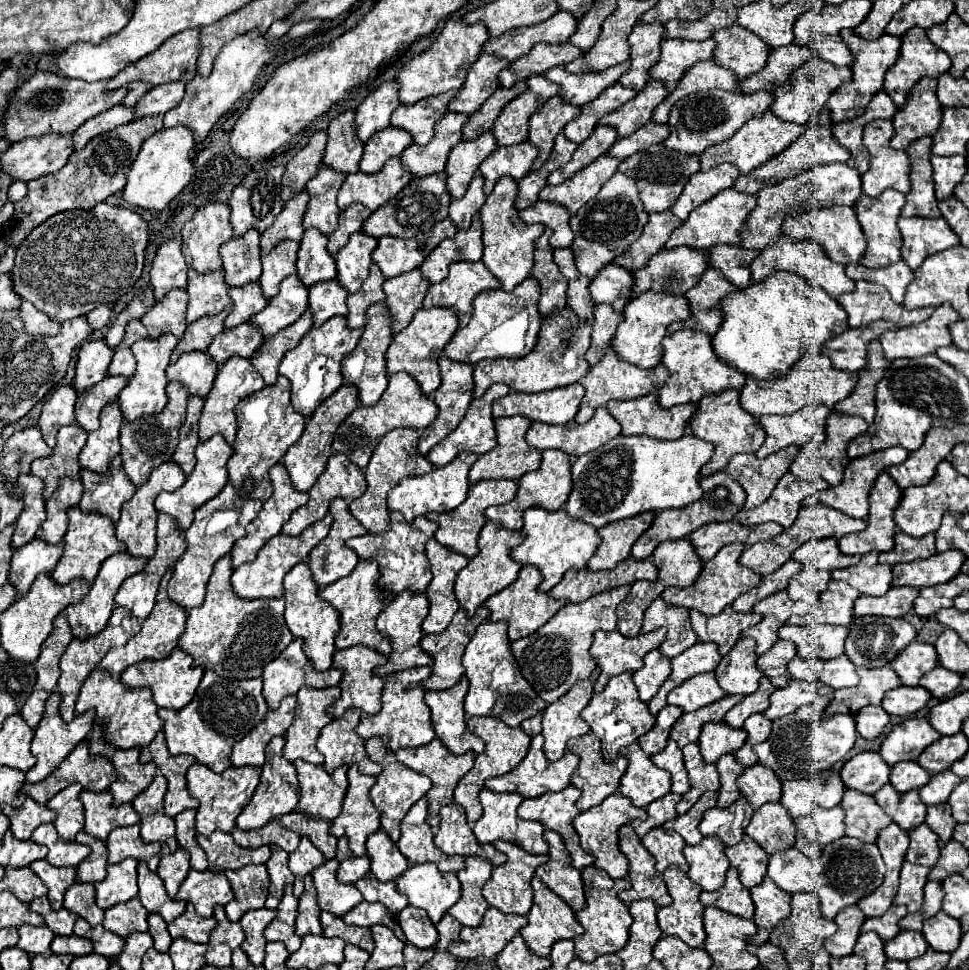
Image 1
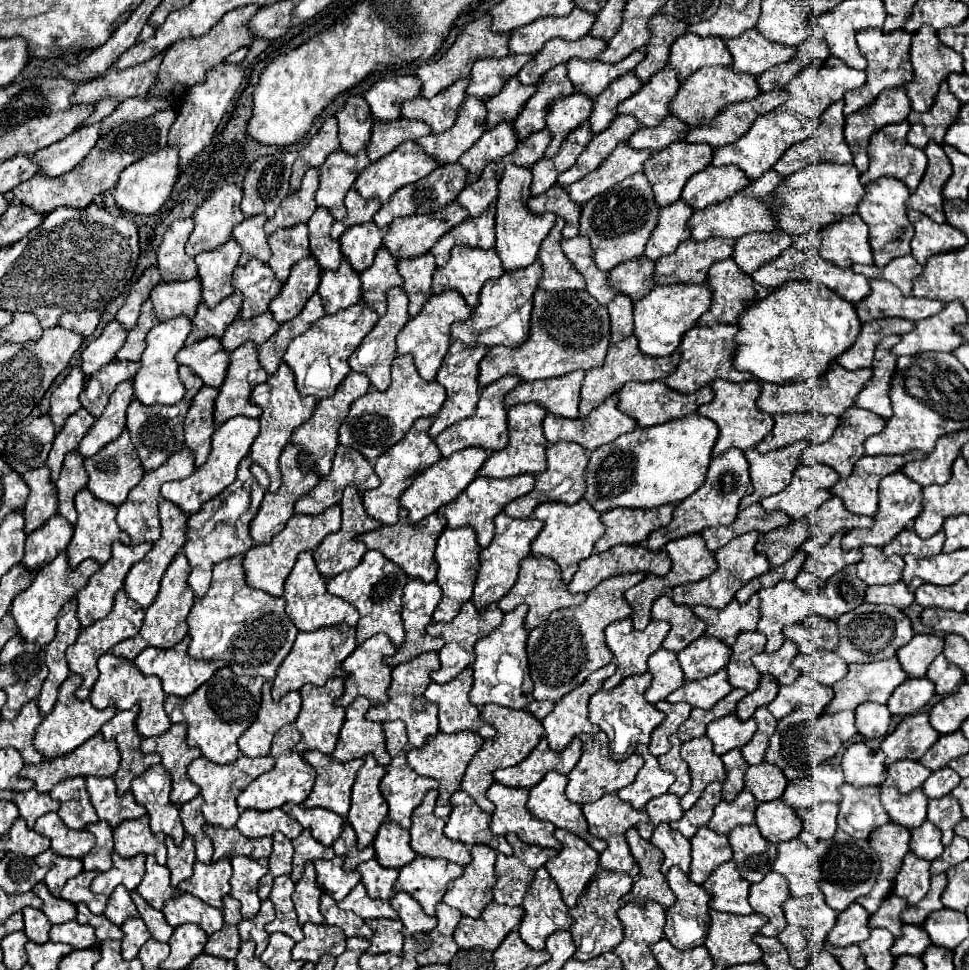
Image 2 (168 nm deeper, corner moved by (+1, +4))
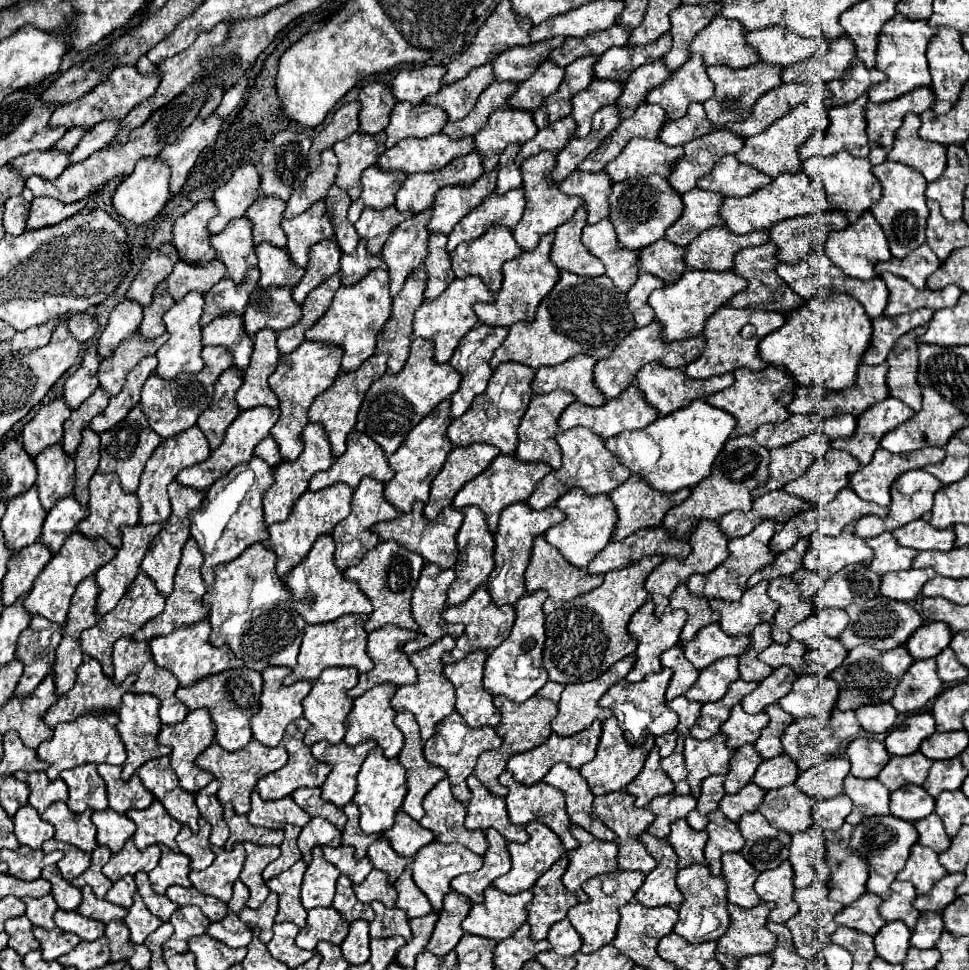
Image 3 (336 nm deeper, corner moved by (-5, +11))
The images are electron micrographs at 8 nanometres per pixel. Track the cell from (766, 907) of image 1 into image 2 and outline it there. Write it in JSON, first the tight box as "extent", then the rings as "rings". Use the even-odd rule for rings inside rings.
{"extent":[750,872,790,936],"rings":[[[768,872],[758,884],[750,886],[750,904],[754,912],[768,918],[764,928],[760,928],[762,936],[778,936],[786,928],[782,912],[782,902],[786,898],[790,898],[788,882],[778,872]]]}

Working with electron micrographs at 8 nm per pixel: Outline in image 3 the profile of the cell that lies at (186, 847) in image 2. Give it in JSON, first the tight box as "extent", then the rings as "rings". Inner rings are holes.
{"extent":[176,819,214,871],"rings":[[[200,819],[200,831],[198,833],[192,833],[192,829],[188,825],[184,825],[180,829],[180,833],[176,835],[176,843],[180,847],[180,851],[184,855],[190,857],[190,865],[192,865],[192,871],[200,871],[200,869],[206,869],[212,865],[214,861],[214,853],[210,849],[210,823],[206,819]]]}

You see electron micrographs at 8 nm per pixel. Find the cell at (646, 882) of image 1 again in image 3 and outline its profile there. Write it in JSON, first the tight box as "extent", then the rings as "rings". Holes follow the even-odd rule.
{"extent":[634,833,682,907],"rings":[[[642,833],[640,841],[646,851],[658,861],[658,867],[646,875],[644,885],[636,891],[634,899],[644,907],[678,907],[682,903],[682,893],[676,887],[678,857],[666,839],[654,839],[650,833]]]}

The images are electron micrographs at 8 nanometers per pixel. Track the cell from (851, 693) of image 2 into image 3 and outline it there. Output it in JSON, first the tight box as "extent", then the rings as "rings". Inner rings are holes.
{"extent":[830,645,914,711],"rings":[[[868,645],[854,647],[840,665],[840,669],[836,669],[830,675],[840,685],[840,697],[836,707],[840,711],[848,711],[848,709],[858,709],[860,705],[878,705],[890,701],[894,697],[894,691],[902,675],[910,669],[912,663],[914,659],[906,647],[896,647],[890,651],[878,651]]]}

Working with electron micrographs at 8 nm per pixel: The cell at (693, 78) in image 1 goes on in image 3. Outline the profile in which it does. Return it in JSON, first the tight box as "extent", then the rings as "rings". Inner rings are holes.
{"extent":[704,63,782,127],"rings":[[[756,63],[752,67],[746,67],[746,69],[730,69],[726,65],[712,65],[708,67],[708,75],[710,79],[714,81],[716,85],[716,91],[714,91],[714,99],[708,99],[704,103],[706,107],[706,113],[708,113],[708,119],[714,121],[716,127],[722,127],[726,123],[736,123],[736,121],[746,121],[752,113],[752,107],[754,103],[768,91],[776,89],[782,85],[782,69],[780,65],[768,65],[768,63]]]}

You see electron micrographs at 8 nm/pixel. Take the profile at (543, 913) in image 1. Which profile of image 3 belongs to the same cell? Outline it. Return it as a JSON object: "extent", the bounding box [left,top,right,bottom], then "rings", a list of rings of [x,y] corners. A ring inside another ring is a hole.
{"extent":[526,857,578,941],"rings":[[[568,857],[558,859],[532,887],[534,899],[528,903],[526,911],[530,923],[530,937],[536,941],[546,939],[550,925],[564,919],[568,909],[578,903],[578,899],[562,883],[562,875],[568,863]]]}

